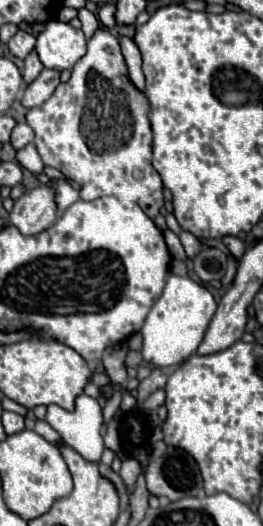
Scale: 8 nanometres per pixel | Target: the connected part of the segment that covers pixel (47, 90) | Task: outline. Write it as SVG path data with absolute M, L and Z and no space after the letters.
M44 68L40 72L40 76L36 80L32 80L26 90L24 90L24 96L22 96L22 106L24 108L34 108L34 106L40 106L42 102L46 102L56 86L60 84L60 72L58 70L50 70L50 68Z

